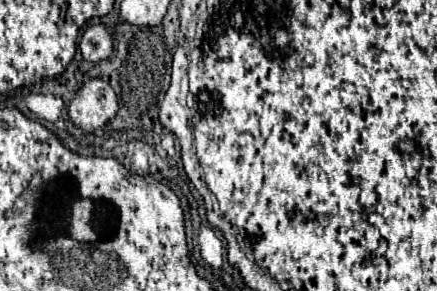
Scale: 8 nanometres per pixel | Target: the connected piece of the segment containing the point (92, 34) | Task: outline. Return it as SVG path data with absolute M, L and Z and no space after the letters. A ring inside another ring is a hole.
M102 24L86 28L80 40L80 52L84 60L90 60L90 62L106 60L112 54L112 34L108 32L108 28ZM90 38L94 38L94 50L90 50Z

